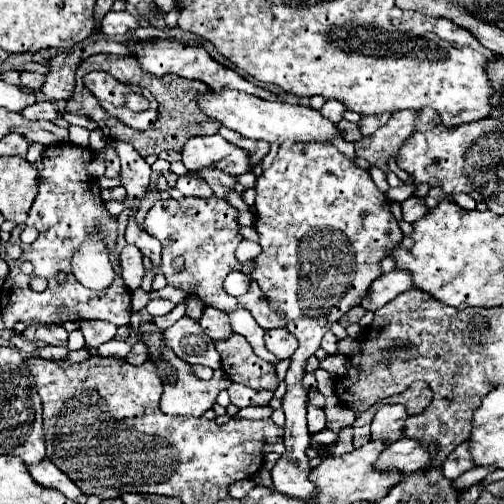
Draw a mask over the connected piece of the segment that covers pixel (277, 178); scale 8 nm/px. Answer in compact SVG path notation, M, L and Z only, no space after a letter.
M283 143L279 153L269 169L261 173L255 185L255 229L261 235L259 245L263 247L261 255L255 257L257 271L251 275L263 289L267 301L287 319L287 331L293 333L299 341L299 349L291 357L287 371L287 393L283 397L285 425L283 443L287 451L271 469L273 485L279 493L295 499L311 501L317 497L317 487L309 481L309 457L305 449L311 443L311 433L307 431L307 393L301 387L301 377L305 371L305 361L311 357L329 331L333 321L339 321L351 307L361 305L373 279L381 275L381 261L393 253L395 247L403 241L399 223L391 215L391 201L385 201L371 175L349 161L335 145L319 147L319 143Z

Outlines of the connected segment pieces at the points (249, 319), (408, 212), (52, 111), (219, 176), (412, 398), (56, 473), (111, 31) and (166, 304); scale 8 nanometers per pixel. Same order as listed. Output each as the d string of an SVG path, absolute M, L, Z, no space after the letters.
M243 309L233 311L233 313L229 315L229 319L231 319L231 329L233 329L235 333L241 333L243 337L247 337L247 341L249 341L251 347L253 347L253 351L255 351L261 359L265 359L265 361L269 361L269 363L273 363L273 365L279 363L279 359L275 359L275 357L265 349L265 345L263 345L263 335L265 335L265 331L255 323L255 319L253 319L253 315L251 315L249 311L243 311Z
M409 197L407 201L401 203L401 209L403 209L403 219L407 223L415 223L417 219L421 219L425 213L427 213L427 205L425 205L425 199L423 197Z
M39 101L33 103L29 107L25 107L21 111L21 115L25 119L47 119L47 121L55 121L57 117L61 117L61 113L55 109L55 105L51 101Z
M205 167L203 171L197 171L197 175L203 177L209 183L209 187L213 189L213 193L217 197L221 197L221 199L225 199L237 187L237 177L231 177L231 175L223 173L223 171L215 171L213 167L209 167L209 169Z
M415 381L403 393L387 399L387 403L403 403L407 407L407 413L415 415L415 413L423 411L431 403L431 399L433 399L433 393L431 393L429 385L423 381Z
M43 459L39 465L29 467L29 473L31 473L31 477L33 477L39 485L59 489L67 499L79 501L79 499L83 497L81 489L79 489L61 469L57 469L51 459Z
M109 11L103 21L101 21L101 33L107 37L117 37L117 35L127 35L139 27L139 19L133 17L129 11Z
M154 299L150 301L146 309L152 316L163 316L173 310L175 304L169 300Z

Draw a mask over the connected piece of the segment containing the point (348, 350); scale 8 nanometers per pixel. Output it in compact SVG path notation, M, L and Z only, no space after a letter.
M345 337L345 339L341 339L339 343L337 343L337 349L343 355L353 355L353 353L361 353L361 349L359 349L359 341L357 339L351 339L351 337Z

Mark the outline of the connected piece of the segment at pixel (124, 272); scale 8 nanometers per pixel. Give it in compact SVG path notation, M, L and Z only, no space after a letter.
M125 245L121 255L119 255L119 265L121 265L121 277L125 285L135 291L141 285L141 279L145 275L143 269L143 255L135 245Z

